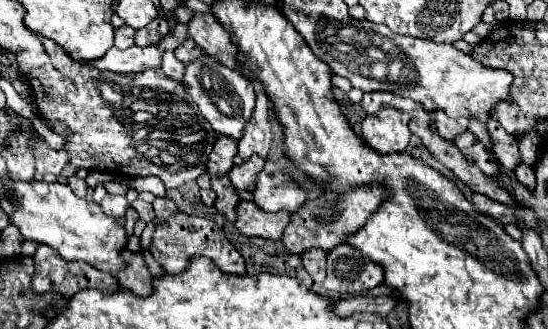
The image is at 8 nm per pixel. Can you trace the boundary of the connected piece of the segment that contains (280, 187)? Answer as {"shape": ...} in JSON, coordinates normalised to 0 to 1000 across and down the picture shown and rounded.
{"shape":[[[485,489],[482,517],[471,529],[460,596],[464,620],[471,620],[482,644],[526,638],[533,650],[555,620],[558,578],[536,559],[509,502]]]}

